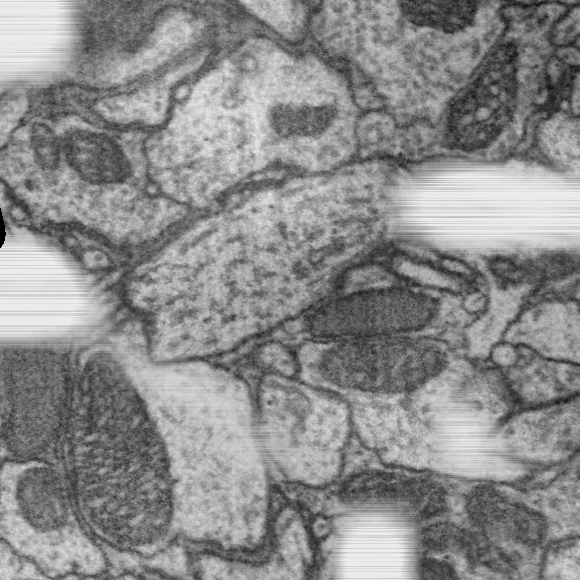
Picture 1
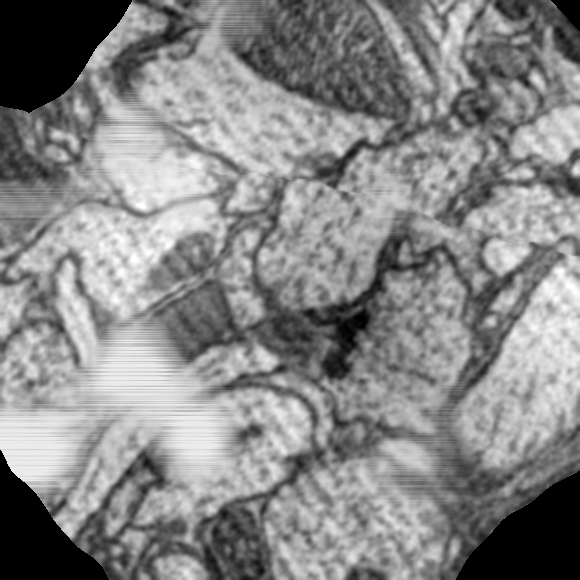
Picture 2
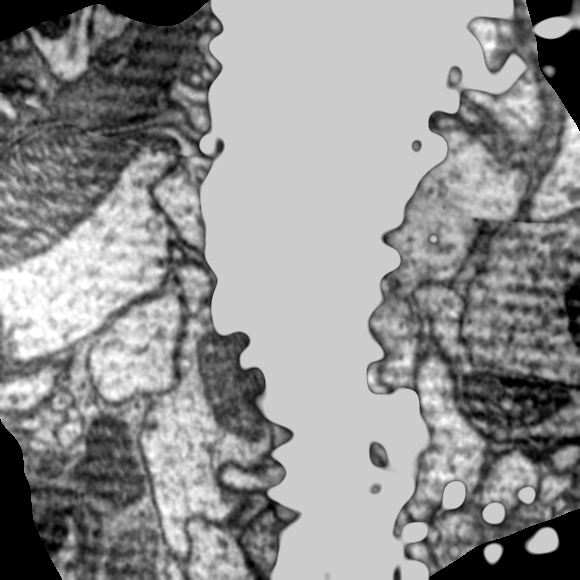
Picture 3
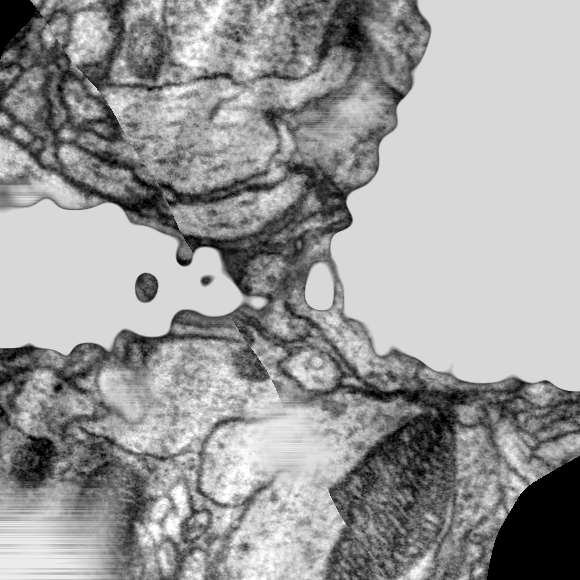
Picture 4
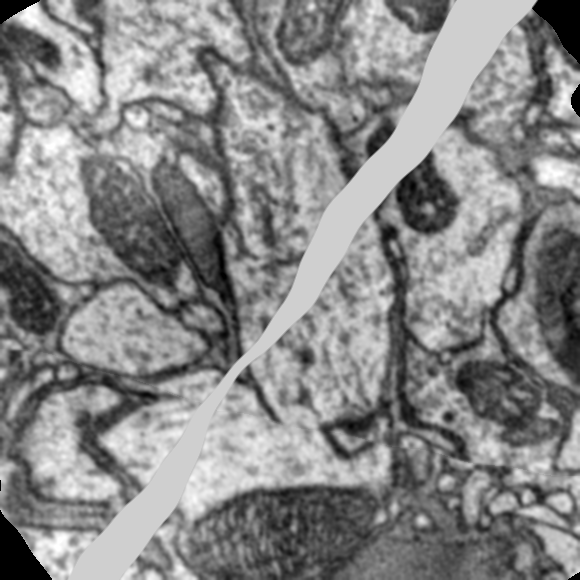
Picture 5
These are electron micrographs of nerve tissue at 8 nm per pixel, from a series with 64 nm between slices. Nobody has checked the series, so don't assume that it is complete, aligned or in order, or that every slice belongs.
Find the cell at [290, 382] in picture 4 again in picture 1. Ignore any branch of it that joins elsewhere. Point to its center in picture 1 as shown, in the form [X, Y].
[400, 393]

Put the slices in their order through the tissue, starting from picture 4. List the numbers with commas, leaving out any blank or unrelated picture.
4, 2, 3, 1, 5

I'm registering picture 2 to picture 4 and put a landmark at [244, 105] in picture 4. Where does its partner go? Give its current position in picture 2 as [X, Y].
[304, 452]

